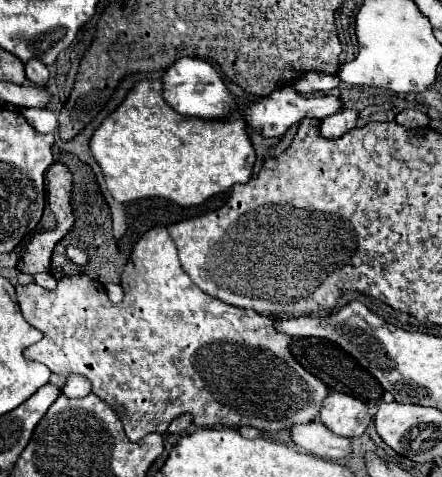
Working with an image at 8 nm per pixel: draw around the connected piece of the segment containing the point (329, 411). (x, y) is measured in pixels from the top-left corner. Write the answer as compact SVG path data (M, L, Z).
M331 391L319 411L319 421L343 437L359 437L371 423L367 405L347 393Z

